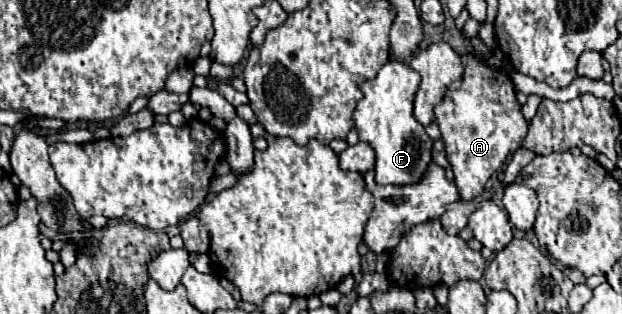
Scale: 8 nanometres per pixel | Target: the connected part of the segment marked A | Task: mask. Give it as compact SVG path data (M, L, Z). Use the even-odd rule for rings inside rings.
M473 53L461 55L461 63L465 67L463 77L447 89L443 101L435 107L435 117L459 195L463 201L471 201L483 193L487 179L505 159L519 149L529 123L521 113L515 85L507 73L487 67L487 63Z

